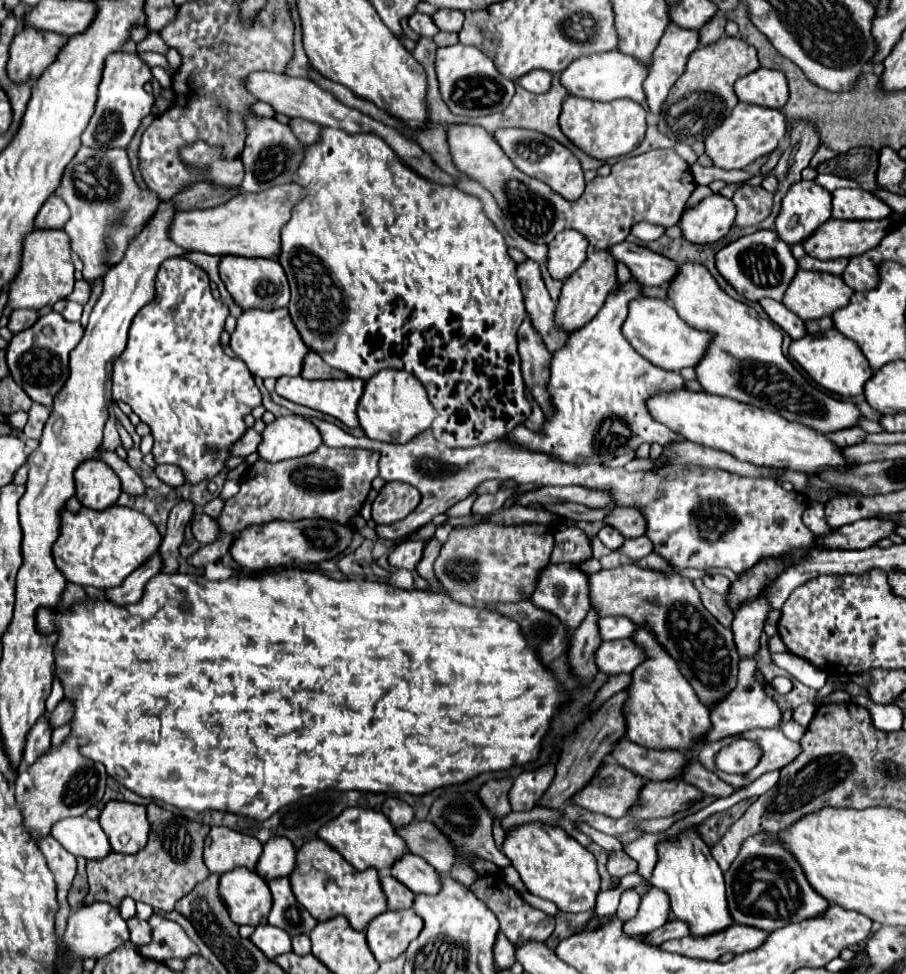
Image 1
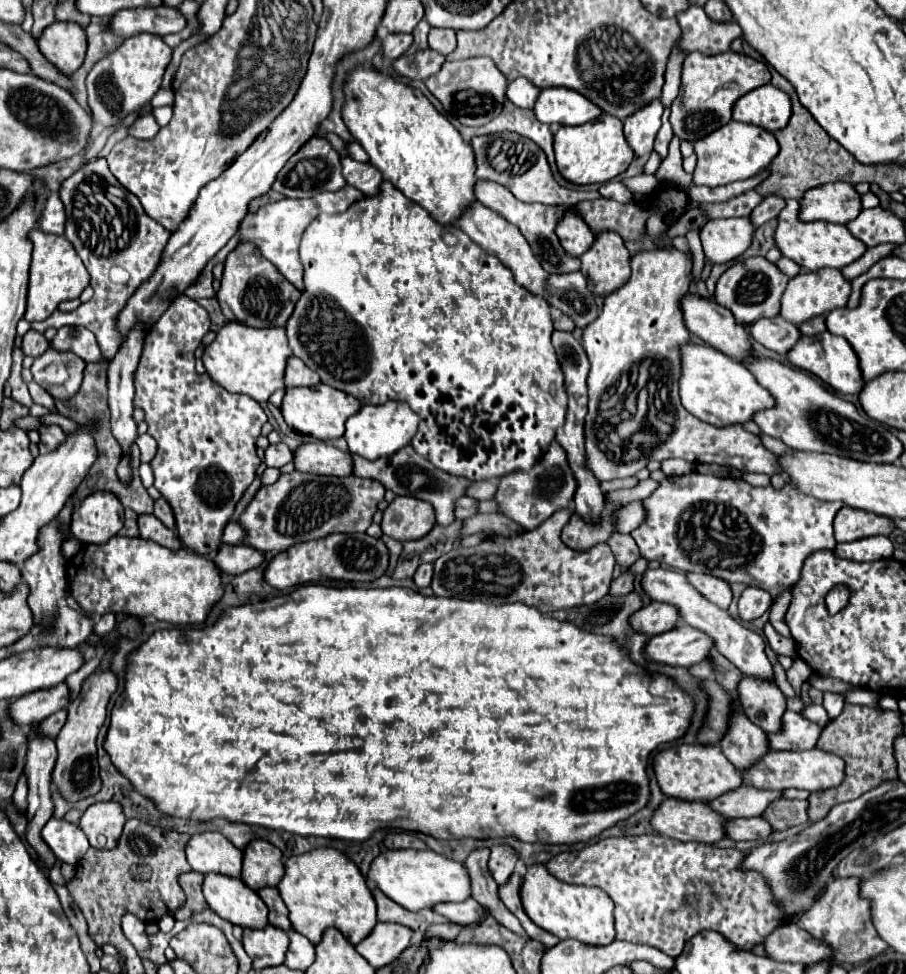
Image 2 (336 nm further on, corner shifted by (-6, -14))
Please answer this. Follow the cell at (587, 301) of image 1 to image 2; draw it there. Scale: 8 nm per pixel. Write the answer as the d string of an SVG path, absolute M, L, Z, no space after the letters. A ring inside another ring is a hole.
M597 234L593 246L581 256L581 272L589 278L591 292L595 296L607 296L615 288L623 286L631 276L629 258L631 254L627 252L619 234Z

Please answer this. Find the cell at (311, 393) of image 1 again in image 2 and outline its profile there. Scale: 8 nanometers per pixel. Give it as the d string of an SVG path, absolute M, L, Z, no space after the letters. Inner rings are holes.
M327 384L311 386L311 388L287 388L283 404L281 404L281 414L287 422L289 428L293 428L299 434L313 436L317 440L335 440L341 438L345 432L345 420L353 416L361 408L361 402L353 398L351 394L339 392Z

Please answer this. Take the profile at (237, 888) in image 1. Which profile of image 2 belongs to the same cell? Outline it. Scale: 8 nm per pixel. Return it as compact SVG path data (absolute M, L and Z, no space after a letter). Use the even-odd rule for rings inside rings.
M207 874L203 878L203 896L213 912L241 928L265 928L267 906L257 892L243 886L241 878Z

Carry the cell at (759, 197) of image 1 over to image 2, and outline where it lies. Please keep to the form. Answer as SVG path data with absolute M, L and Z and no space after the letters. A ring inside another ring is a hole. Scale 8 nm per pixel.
M769 194L763 198L763 202L751 212L751 222L755 226L761 226L773 218L777 218L777 214L783 210L785 206L785 198L783 196L777 196L777 194Z

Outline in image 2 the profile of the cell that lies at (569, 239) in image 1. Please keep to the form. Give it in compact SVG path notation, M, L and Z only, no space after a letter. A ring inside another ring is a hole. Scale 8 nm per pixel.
M567 208L563 218L559 218L555 234L561 242L561 246L571 254L571 256L581 256L585 250L591 248L595 236L585 224L585 220L579 216L575 208Z

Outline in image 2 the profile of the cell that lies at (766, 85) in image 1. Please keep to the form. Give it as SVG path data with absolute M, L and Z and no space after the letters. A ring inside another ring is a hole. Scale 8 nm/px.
M771 84L751 90L749 94L741 96L733 106L733 120L755 124L759 128L765 128L767 132L777 132L785 128L789 116L789 96Z

